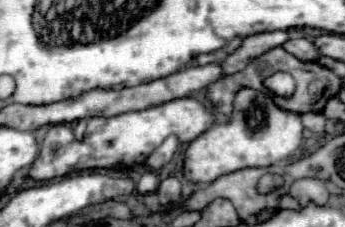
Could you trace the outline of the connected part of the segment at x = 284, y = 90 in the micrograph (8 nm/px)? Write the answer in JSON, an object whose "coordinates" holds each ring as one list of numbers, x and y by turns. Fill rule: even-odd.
{"coordinates":[[273,73,263,85,279,97,291,97,291,93,295,93,295,79,289,73]]}

